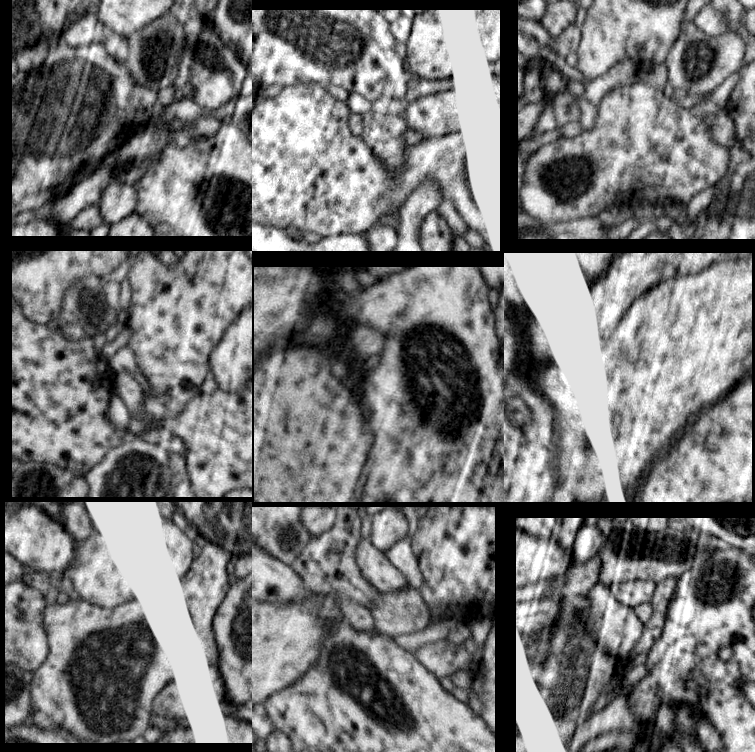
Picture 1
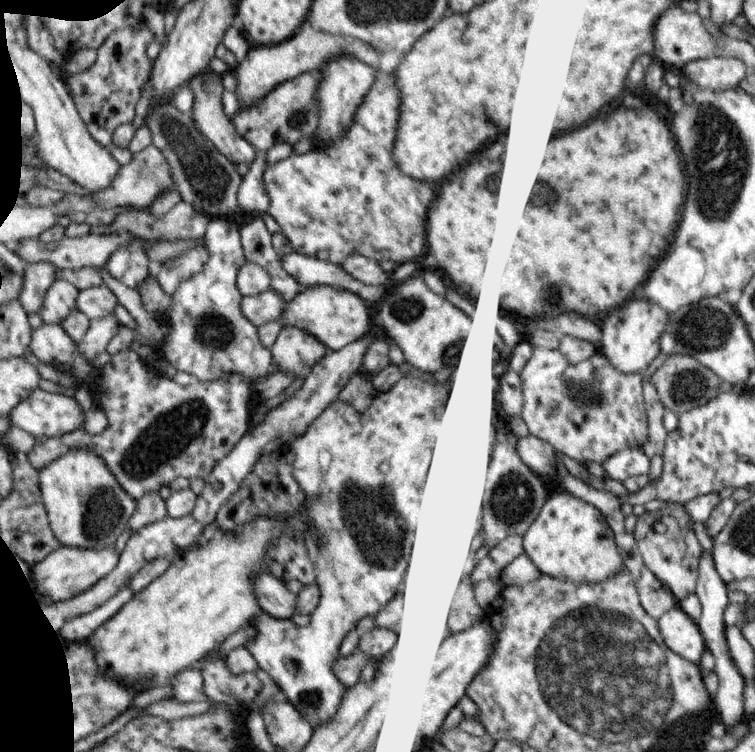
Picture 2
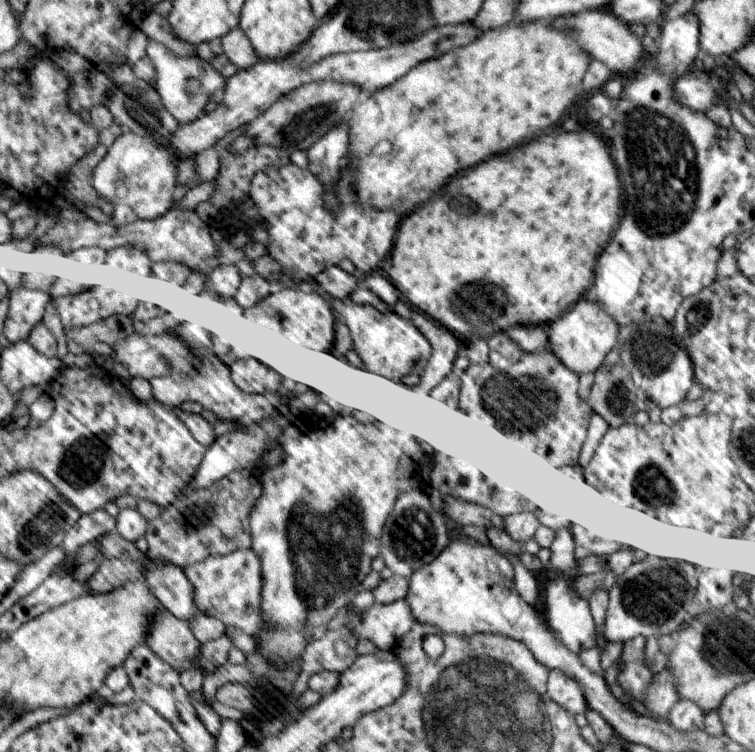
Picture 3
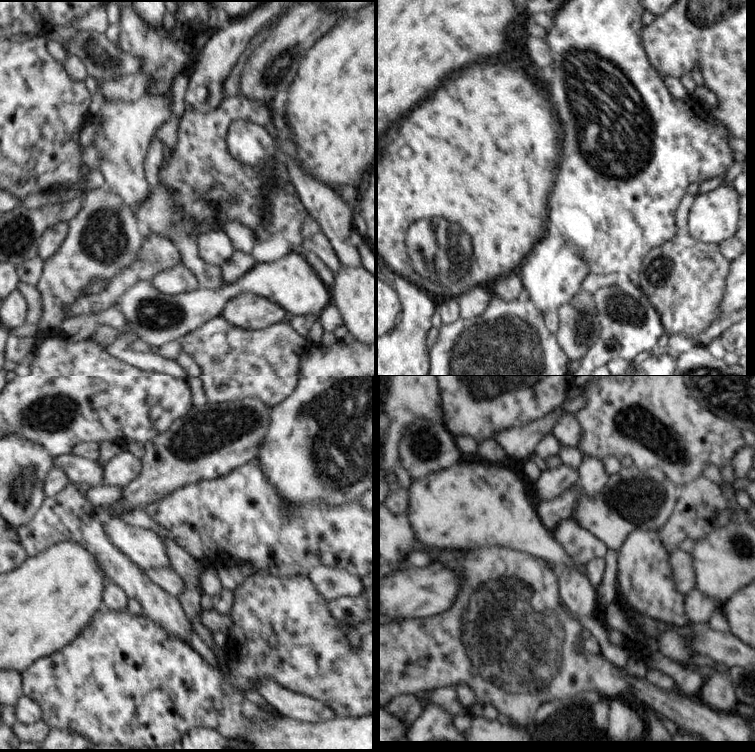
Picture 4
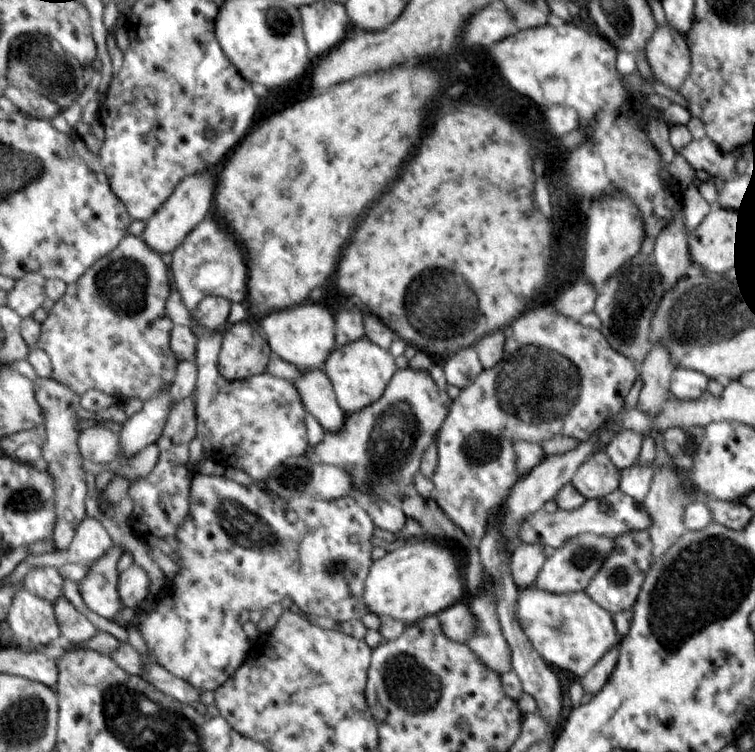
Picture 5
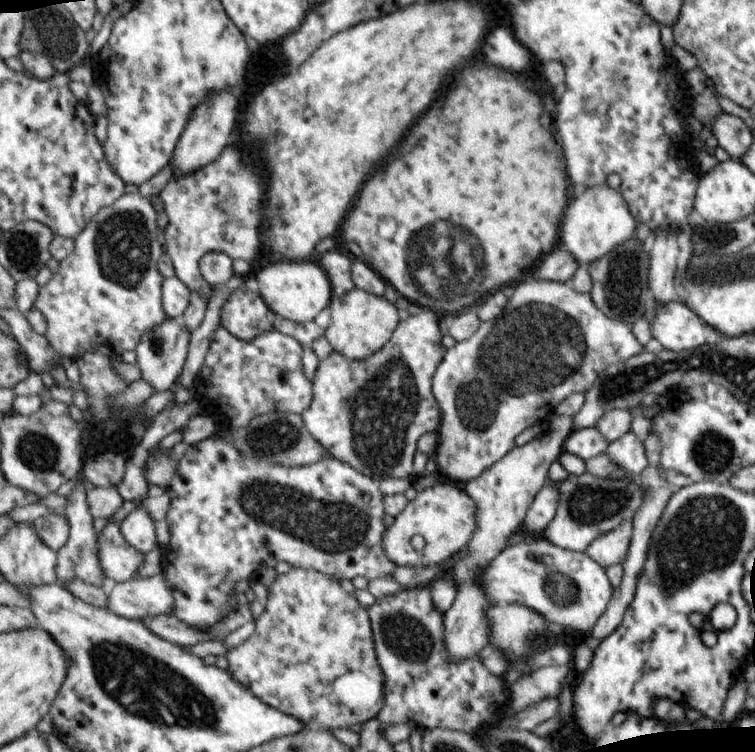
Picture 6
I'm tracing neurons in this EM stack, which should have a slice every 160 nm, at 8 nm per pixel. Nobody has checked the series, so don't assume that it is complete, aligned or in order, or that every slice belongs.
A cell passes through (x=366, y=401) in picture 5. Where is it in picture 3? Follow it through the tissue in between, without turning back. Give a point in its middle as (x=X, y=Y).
(x=391, y=346)

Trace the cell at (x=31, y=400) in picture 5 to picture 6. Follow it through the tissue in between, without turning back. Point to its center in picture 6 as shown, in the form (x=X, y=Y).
(x=7, y=362)

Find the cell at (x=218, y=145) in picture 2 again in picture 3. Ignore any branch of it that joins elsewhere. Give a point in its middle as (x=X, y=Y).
(x=183, y=85)

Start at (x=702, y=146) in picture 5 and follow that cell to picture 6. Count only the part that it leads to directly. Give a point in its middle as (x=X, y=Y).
(x=731, y=134)

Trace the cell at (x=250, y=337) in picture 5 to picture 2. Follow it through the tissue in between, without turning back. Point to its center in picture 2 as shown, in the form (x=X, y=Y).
(x=295, y=351)

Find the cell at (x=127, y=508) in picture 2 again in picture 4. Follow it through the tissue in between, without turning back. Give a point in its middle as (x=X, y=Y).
(x=13, y=467)

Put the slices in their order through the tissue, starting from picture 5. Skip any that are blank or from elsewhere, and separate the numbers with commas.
5, 6, 1, 4, 3, 2

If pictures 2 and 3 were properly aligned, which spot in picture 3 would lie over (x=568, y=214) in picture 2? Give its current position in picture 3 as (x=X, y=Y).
(x=507, y=229)

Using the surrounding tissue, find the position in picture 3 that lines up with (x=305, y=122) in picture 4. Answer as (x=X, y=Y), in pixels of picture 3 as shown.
(x=350, y=170)

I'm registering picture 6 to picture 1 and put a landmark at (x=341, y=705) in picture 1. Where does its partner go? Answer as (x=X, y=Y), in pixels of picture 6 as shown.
(x=110, y=710)

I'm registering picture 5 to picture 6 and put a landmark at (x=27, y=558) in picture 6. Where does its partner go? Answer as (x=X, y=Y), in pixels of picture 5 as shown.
(x=23, y=600)

